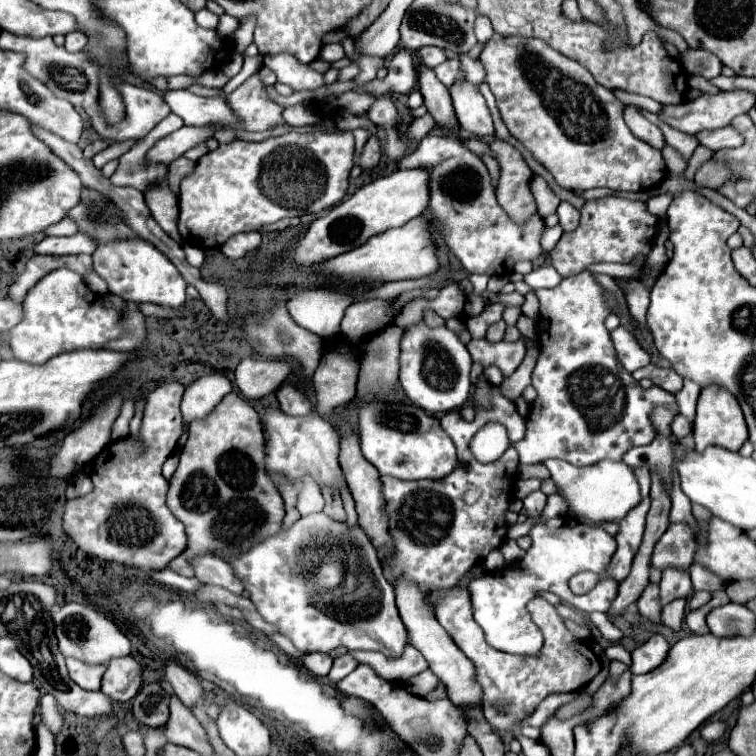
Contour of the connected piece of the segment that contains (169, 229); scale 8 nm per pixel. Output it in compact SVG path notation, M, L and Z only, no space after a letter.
M161 182L159 186L153 186L149 194L145 194L145 202L149 206L151 215L161 228L176 242L183 243L178 228L178 206L175 194L169 190L167 182Z

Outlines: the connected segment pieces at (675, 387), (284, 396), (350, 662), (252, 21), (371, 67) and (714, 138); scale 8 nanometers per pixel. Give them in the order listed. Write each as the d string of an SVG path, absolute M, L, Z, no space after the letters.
M649 364L645 368L641 368L639 372L633 372L633 378L639 382L643 378L649 378L655 386L667 390L667 392L679 392L683 388L683 378L679 378L679 374L675 374L675 370L671 368L659 368L655 364Z
M283 386L283 388L279 388L277 400L279 400L279 404L281 404L281 410L283 410L285 414L289 414L289 416L307 416L307 414L311 414L311 410L313 410L313 406L311 406L311 402L305 398L305 394L299 392L299 390L293 388L293 386Z
M343 654L343 656L335 658L333 668L331 668L331 672L327 674L327 678L329 678L333 684L337 684L341 678L345 678L347 674L351 674L355 668L357 668L357 662L351 658L351 654Z
M252 16L247 18L245 22L241 22L239 30L233 34L233 46L235 46L235 52L243 54L243 50L253 42L253 28L256 25L256 17Z
M363 54L363 58L357 58L357 62L361 66L361 74L355 78L357 82L369 82L369 80L373 80L377 76L377 70L381 66L385 66L385 58L379 58L379 56L367 58L367 54Z
M725 126L725 128L719 128L719 130L699 132L695 138L699 140L701 146L711 148L713 152L721 150L721 148L735 148L735 146L743 144L743 136L731 126Z

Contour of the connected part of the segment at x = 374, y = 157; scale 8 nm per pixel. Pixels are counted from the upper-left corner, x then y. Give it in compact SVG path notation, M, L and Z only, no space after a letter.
M371 136L361 152L361 158L359 158L359 166L365 168L365 170L371 170L377 166L377 160L381 158L381 148L379 148L379 140L375 136Z

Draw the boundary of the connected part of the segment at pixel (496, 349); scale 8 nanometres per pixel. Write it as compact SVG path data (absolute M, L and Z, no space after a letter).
M481 338L481 340L471 340L467 344L467 350L475 362L481 362L483 366L495 364L507 378L517 370L517 366L521 364L525 356L525 340L523 338L517 342L501 340L497 344L497 342L487 342L485 338Z

